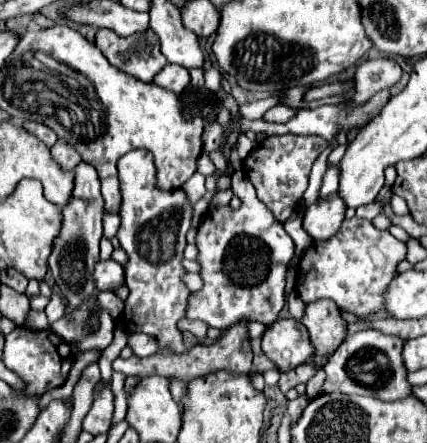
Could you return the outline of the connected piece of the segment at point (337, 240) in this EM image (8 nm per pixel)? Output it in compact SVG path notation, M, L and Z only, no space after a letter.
M345 219L337 235L329 241L311 243L297 269L297 293L305 305L319 299L331 299L341 311L355 317L369 317L385 311L385 293L397 275L397 265L405 259L407 245L389 231L377 229L367 219Z

